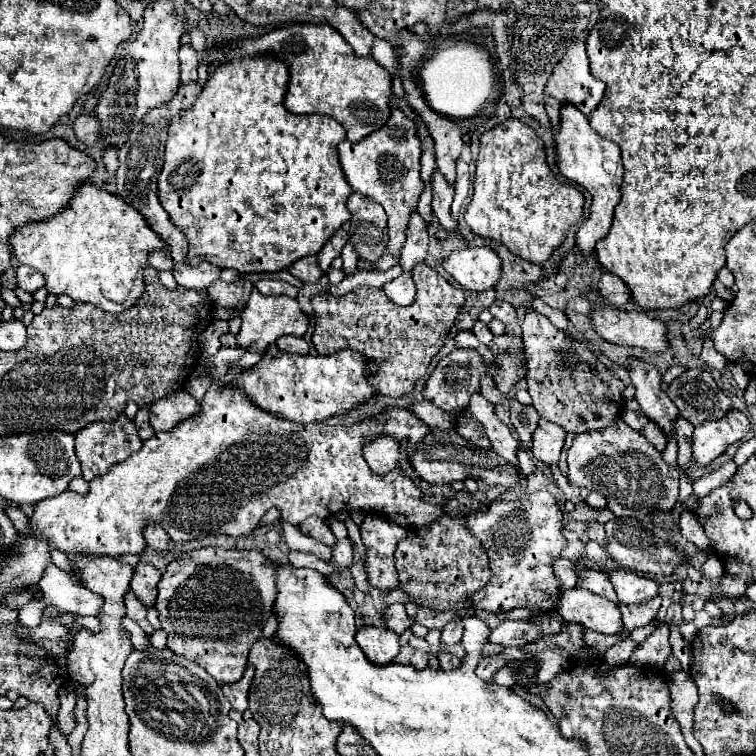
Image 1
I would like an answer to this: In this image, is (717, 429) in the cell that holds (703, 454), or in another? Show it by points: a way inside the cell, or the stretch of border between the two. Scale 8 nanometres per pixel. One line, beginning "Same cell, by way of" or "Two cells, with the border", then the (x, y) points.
Same cell, by way of (713, 442)

